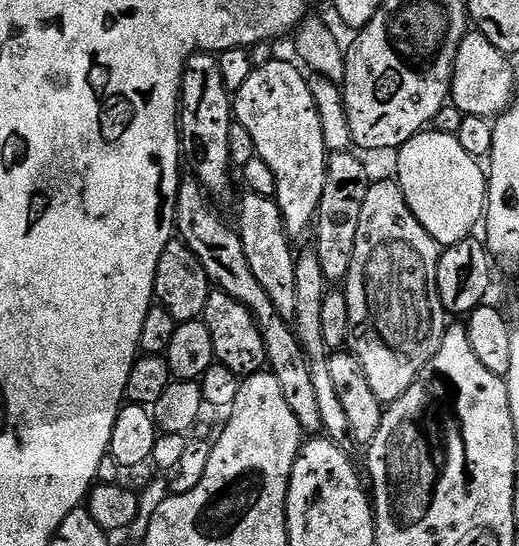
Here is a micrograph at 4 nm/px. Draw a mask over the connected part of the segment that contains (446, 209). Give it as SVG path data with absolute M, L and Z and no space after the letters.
M425 131L414 134L405 145L400 146L396 157L395 180L399 181L402 191L406 195L406 203L410 211L426 227L426 231L436 240L436 244L441 247L449 247L458 244L473 236L472 228L481 224L484 215L484 206L488 203L488 178L481 162L477 158L466 155L462 143L458 139L437 133L435 131Z

